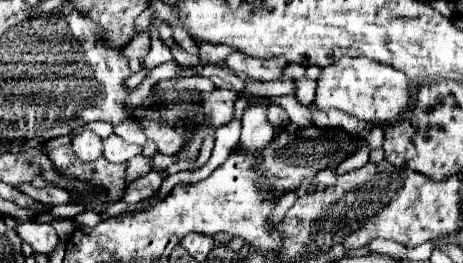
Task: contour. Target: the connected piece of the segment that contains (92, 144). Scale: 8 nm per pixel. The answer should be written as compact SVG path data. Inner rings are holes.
M85 129L81 135L75 135L73 137L73 155L77 155L81 161L93 161L93 159L99 159L103 153L103 143L101 143L101 137L97 137L93 131Z

